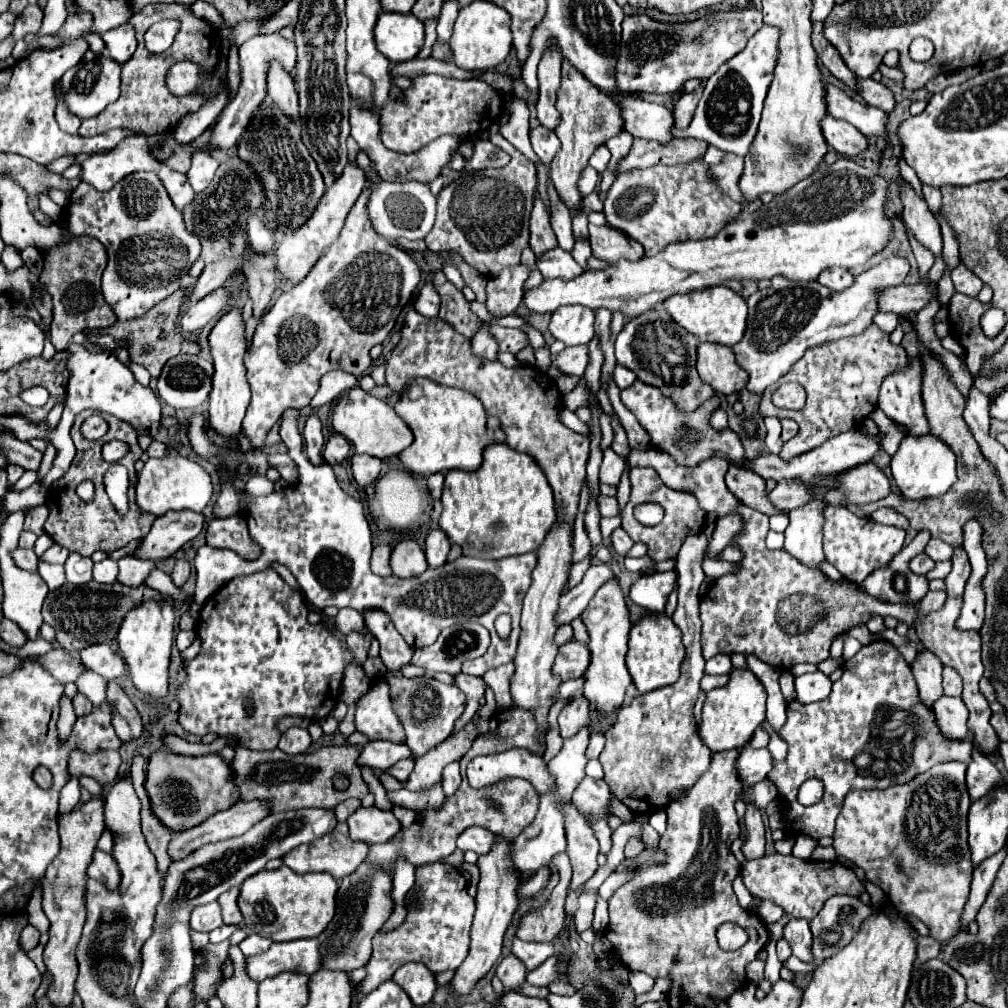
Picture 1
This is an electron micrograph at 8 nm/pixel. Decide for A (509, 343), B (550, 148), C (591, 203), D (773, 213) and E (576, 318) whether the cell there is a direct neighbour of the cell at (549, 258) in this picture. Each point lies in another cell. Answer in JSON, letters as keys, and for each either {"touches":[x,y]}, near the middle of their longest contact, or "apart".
{"A":"apart","B":"apart","C":"apart","D":{"touches":[565,279]},"E":"apart"}

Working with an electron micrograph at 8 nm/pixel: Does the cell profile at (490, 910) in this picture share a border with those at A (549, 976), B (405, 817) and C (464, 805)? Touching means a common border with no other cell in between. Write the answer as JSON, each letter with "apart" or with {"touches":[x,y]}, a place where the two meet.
{"A":"apart","B":"apart","C":{"touches":[503,836]}}

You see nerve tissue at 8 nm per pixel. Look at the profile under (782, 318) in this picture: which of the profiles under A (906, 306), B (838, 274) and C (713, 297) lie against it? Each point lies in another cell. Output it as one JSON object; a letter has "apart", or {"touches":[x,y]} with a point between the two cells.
{"A":{"touches":[879,289]},"B":{"touches":[833,289]},"C":{"touches":[745,322]}}

